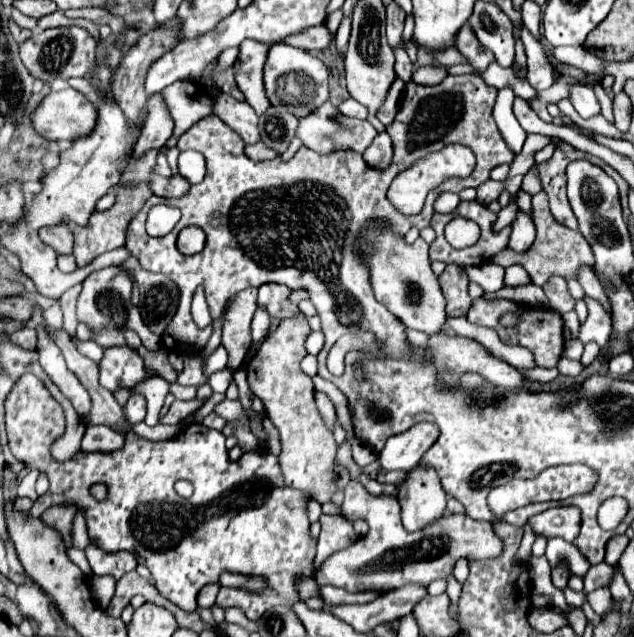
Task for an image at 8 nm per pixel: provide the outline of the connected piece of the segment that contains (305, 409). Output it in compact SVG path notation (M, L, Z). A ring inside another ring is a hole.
M296 315L294 319L285 319L264 343L264 367L262 359L258 365L256 379L248 379L250 389L256 397L264 401L266 413L280 431L282 453L280 467L284 471L286 485L306 491L318 503L326 503L332 499L336 491L336 441L332 433L326 429L318 407L314 403L314 385L312 379L300 369L300 361L308 355L304 341L310 335L310 327L304 315ZM262 369L262 371L260 371Z

